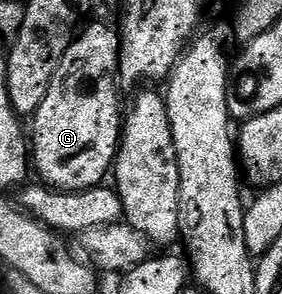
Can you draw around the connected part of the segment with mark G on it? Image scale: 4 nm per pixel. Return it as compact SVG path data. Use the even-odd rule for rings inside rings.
M91 22L87 27L80 29L74 35L69 44L69 48L65 52L65 56L61 56L61 64L57 64L57 72L53 72L53 80L49 84L49 92L45 92L45 100L41 100L41 108L37 108L37 112L33 115L35 122L35 135L30 135L29 150L33 155L33 166L39 169L39 174L44 183L50 186L52 190L92 190L94 186L104 185L107 173L111 170L111 165L115 162L115 182L114 189L117 191L121 204L123 205L123 218L126 225L132 226L134 230L139 232L141 236L156 247L167 246L171 241L179 238L179 169L177 168L177 148L173 144L173 132L169 124L169 116L167 115L167 103L164 95L159 94L158 89L143 88L139 95L131 102L131 107L127 110L127 119L123 122L123 139L119 142L119 31L113 25L106 26L103 22Z

